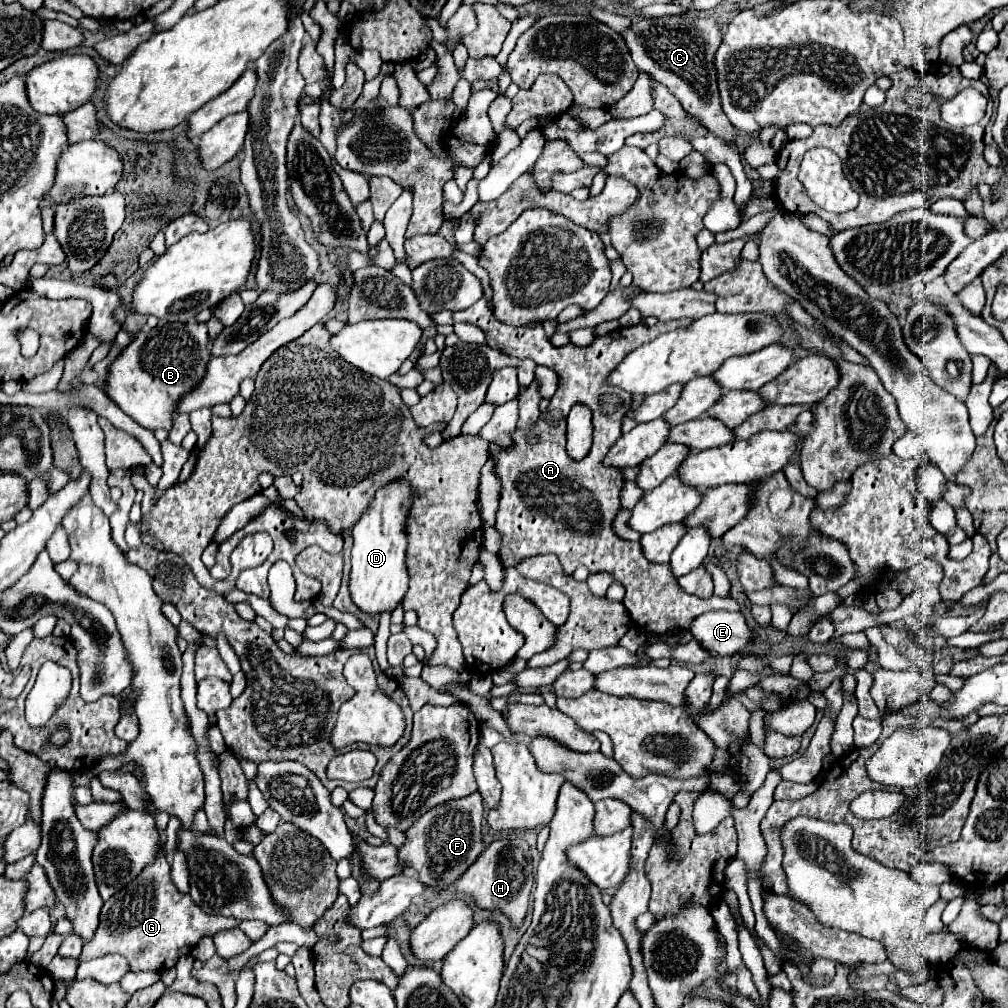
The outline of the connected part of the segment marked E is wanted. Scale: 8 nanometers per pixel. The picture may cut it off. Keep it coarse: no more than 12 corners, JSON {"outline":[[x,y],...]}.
{"outline":[[705,612],[691,636],[715,658],[745,648],[751,632],[741,612]]}

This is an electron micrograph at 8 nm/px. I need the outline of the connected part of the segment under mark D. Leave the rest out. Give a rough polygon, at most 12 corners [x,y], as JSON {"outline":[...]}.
{"outline":[[407,482],[353,528],[349,592],[369,616],[403,600]]}

